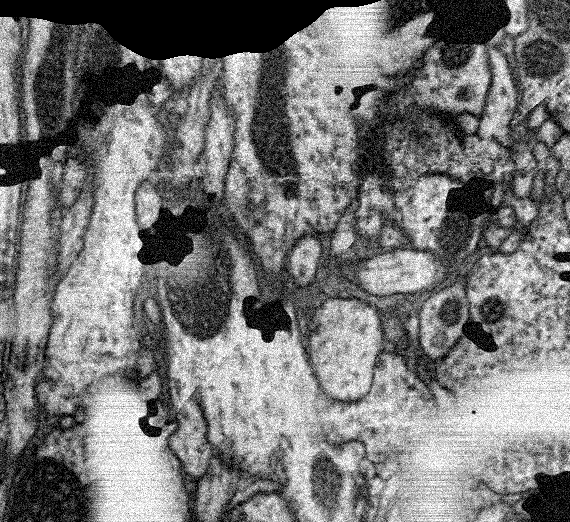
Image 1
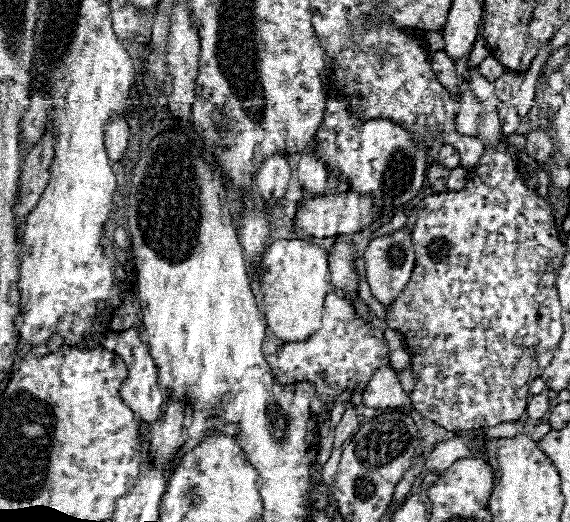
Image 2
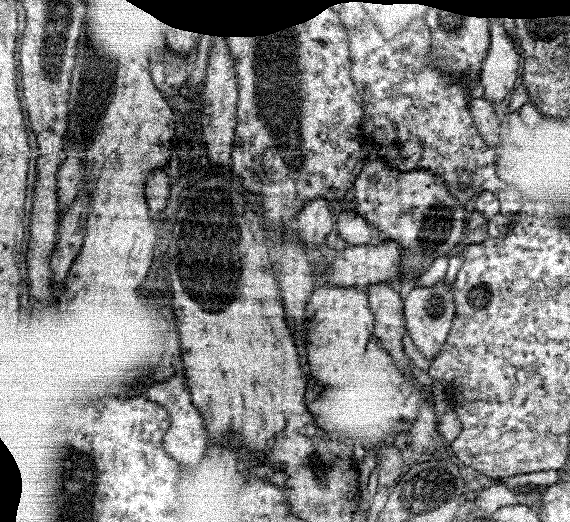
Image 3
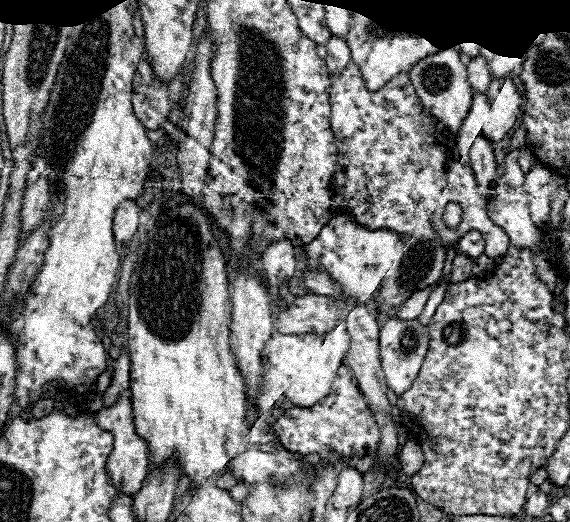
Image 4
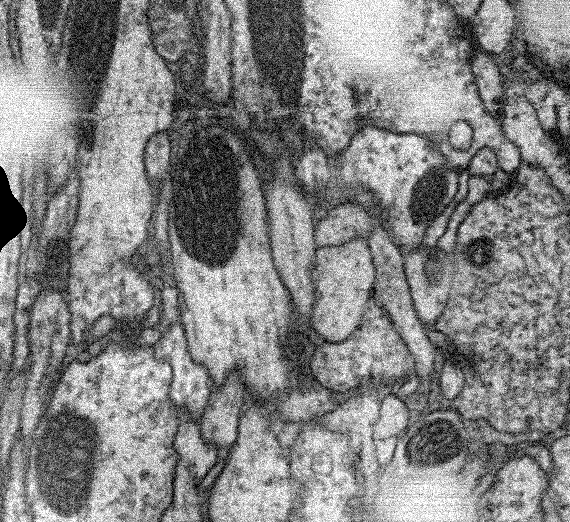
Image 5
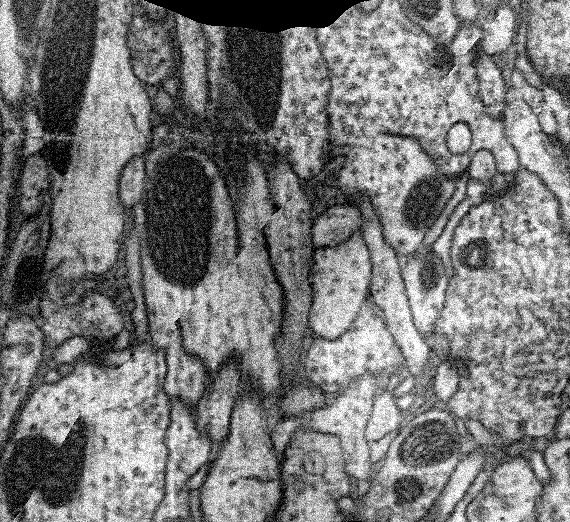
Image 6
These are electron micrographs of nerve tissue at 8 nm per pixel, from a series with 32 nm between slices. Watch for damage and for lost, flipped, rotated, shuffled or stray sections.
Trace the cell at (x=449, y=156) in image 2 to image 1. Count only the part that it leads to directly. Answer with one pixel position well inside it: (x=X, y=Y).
(x=506, y=217)

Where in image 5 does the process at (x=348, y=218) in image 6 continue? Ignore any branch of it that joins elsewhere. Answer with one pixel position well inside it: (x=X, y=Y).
(x=349, y=220)

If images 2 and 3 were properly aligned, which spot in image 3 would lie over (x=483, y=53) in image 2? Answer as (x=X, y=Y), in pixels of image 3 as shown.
(x=521, y=100)

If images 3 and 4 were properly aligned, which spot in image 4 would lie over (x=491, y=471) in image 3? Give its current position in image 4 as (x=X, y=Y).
(x=447, y=508)

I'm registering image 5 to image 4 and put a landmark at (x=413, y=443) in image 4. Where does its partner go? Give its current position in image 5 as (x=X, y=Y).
(x=450, y=366)

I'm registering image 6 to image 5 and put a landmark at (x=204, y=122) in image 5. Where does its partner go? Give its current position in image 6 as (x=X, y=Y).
(x=179, y=147)

